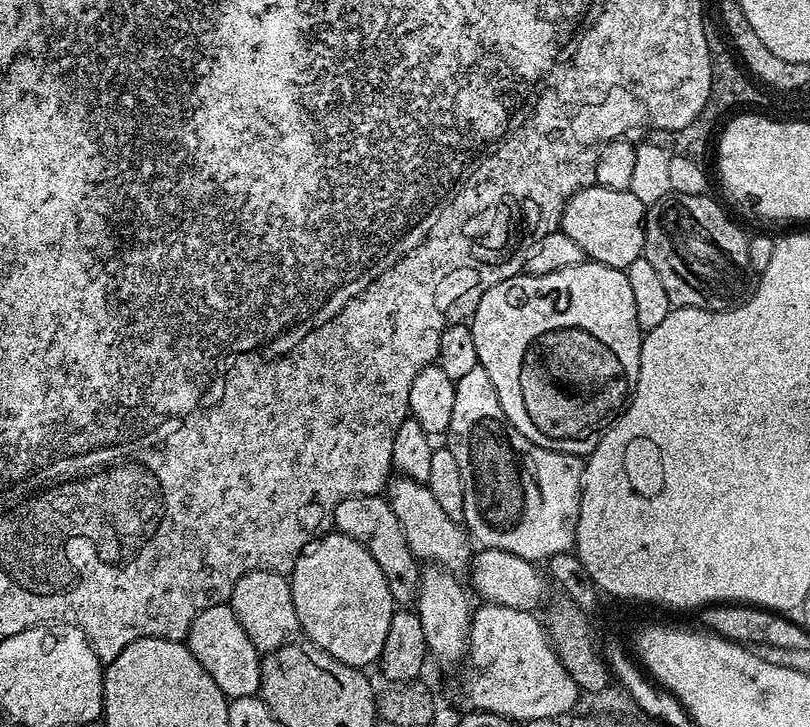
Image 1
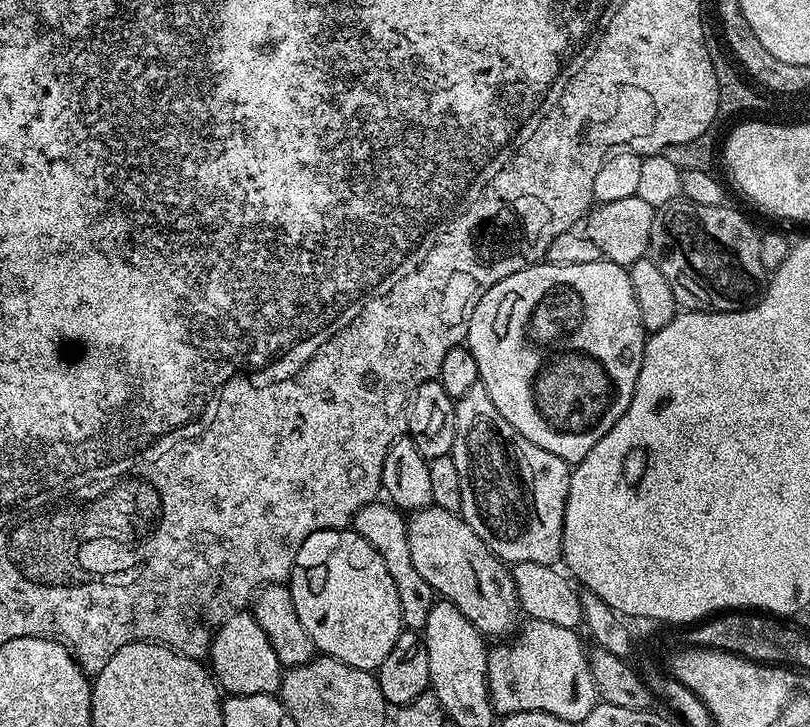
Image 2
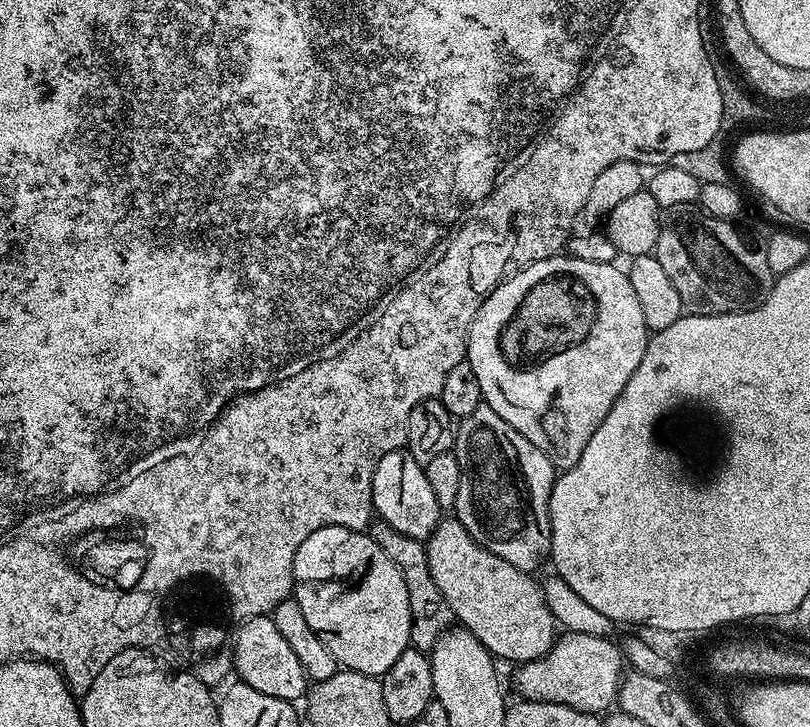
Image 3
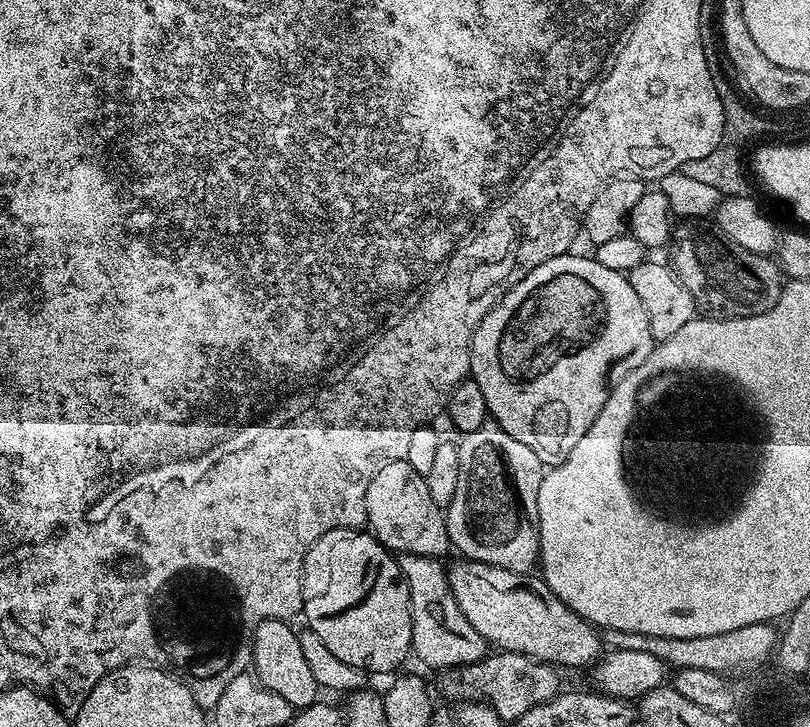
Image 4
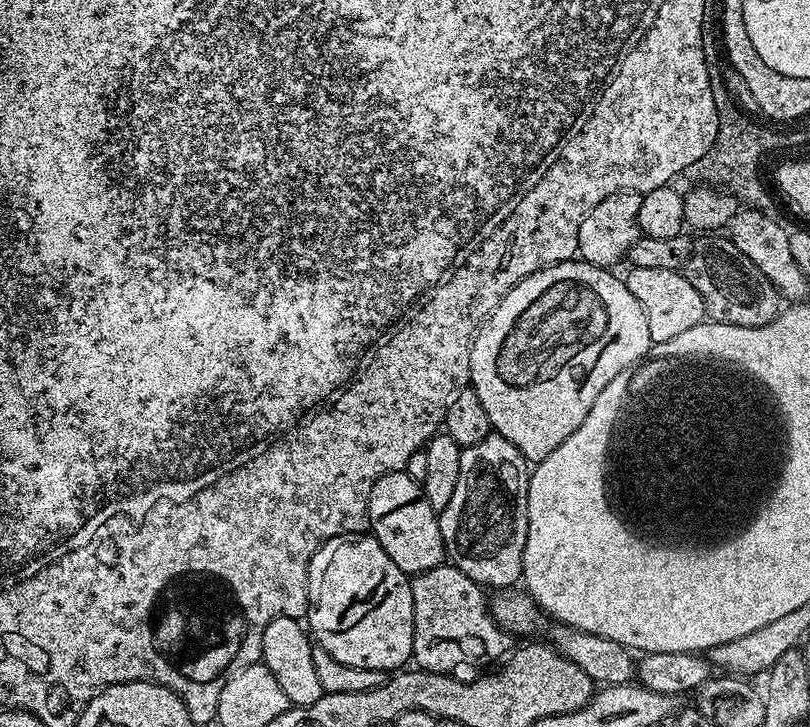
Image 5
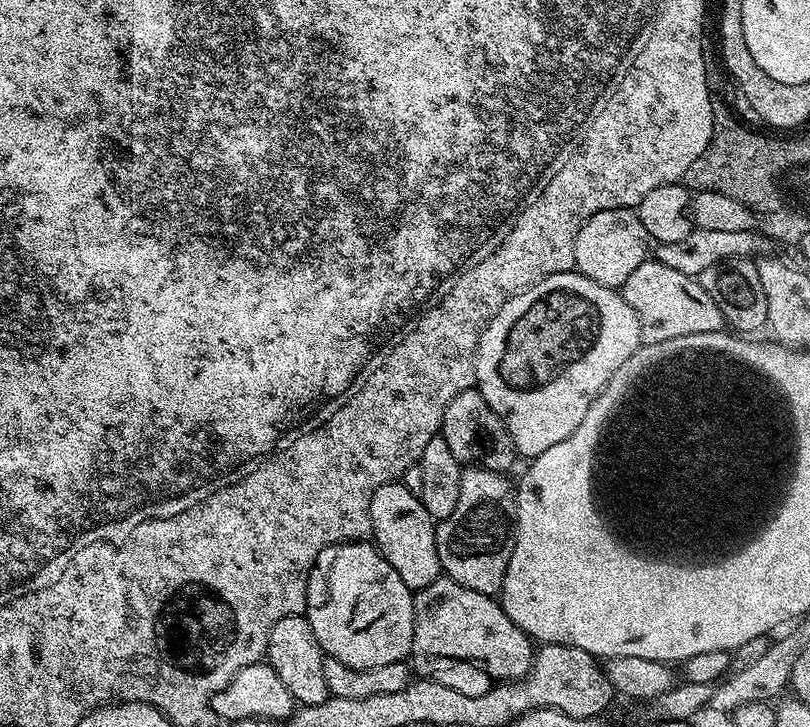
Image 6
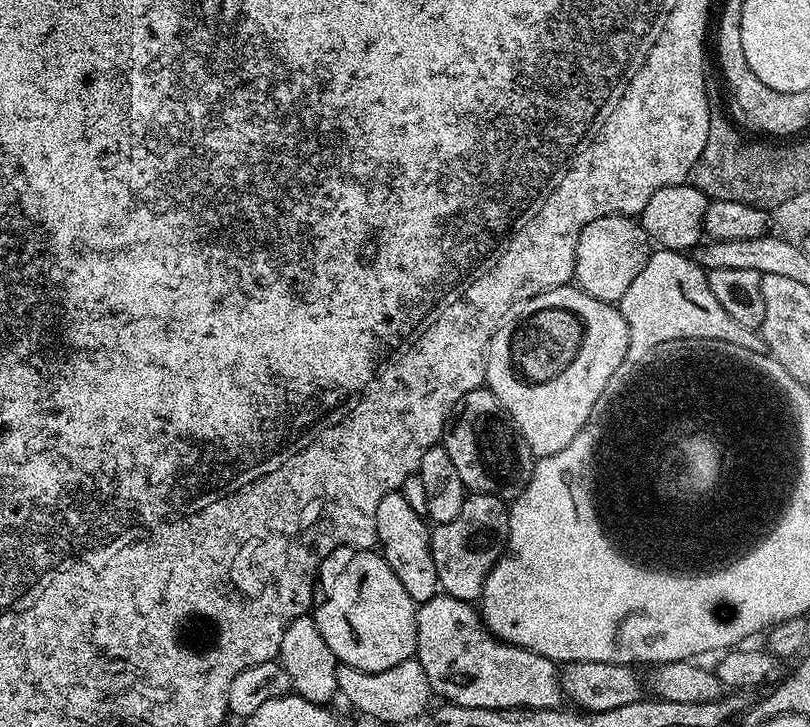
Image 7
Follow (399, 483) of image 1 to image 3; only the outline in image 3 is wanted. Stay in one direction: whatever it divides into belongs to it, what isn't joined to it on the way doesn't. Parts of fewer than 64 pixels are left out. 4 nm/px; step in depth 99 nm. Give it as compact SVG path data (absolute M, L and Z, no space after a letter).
M455 518L441 519L440 523L436 525L436 529L432 531L432 535L428 537L426 547L430 578L434 578L434 586L438 586L442 598L450 606L453 617L468 629L470 634L497 661L509 660L512 666L519 666L542 658L552 649L552 645L558 639L558 625L544 601L543 587L538 580L536 584L537 577L533 573L518 570L518 566L510 566L510 562L498 558L498 554L483 548L468 533L466 526L462 526L460 521Z

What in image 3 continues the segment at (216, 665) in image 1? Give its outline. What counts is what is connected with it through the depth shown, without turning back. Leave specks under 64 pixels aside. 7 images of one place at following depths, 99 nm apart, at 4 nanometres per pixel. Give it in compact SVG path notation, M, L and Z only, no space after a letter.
M251 615L240 625L234 637L232 663L239 683L254 686L254 690L270 694L270 698L300 702L309 691L310 681L302 670L302 662L298 662L298 654L294 654L278 626L274 626L271 615Z

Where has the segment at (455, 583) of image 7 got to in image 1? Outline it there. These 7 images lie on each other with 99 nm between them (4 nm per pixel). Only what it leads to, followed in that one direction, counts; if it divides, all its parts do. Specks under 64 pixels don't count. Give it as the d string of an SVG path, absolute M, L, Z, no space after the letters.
M482 367L470 370L456 381L454 415L446 433L446 447L454 454L462 473L463 523L477 545L506 550L533 562L547 562L554 555L573 551L585 461L565 452L546 450L527 440L506 418L494 382L490 382L490 374Z

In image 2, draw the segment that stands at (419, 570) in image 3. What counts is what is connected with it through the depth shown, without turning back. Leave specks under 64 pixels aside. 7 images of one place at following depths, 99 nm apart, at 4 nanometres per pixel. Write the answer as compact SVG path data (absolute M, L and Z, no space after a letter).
M373 502L362 506L362 510L358 510L356 517L352 519L351 527L359 536L366 538L366 542L370 542L370 546L374 546L378 554L382 554L382 562L386 562L386 570L390 570L390 578L394 578L398 586L398 602L402 606L404 628L422 630L426 626L430 610L438 601L438 597L436 591L430 586L430 582L426 582L426 578L418 574L418 569L415 568L414 561L410 558L408 521L405 513L391 503L380 503Z

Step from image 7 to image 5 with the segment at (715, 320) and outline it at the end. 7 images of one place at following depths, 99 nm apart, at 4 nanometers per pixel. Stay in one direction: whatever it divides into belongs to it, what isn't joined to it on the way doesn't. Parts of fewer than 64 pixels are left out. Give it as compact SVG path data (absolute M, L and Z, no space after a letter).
M629 267L626 283L630 294L638 298L638 306L646 310L646 326L650 326L650 338L653 345L667 342L670 338L678 338L686 330L705 323L706 313L702 294L690 286L683 271L671 268L670 270L642 270Z

